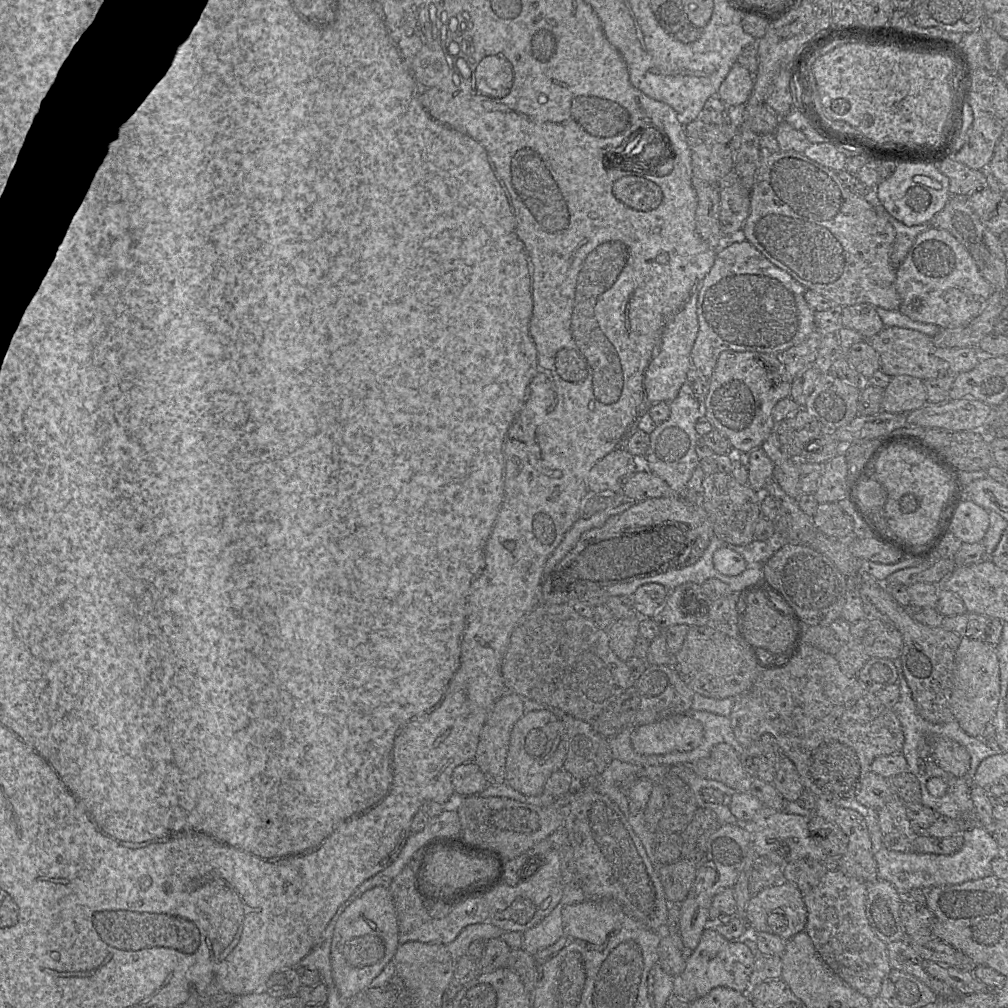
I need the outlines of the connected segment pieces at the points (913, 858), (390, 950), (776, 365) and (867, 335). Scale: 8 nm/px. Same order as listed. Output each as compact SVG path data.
M842 799L832 803L839 807L855 810L864 818L877 863L878 877L892 883L901 896L908 895L910 890L916 888L927 890L931 887L961 884L990 876L992 875L992 860L1003 855L1003 850L999 847L991 832L981 825L962 832L963 846L952 855L889 850L884 846L883 833L875 809L862 805L856 799Z
M376 886L353 901L339 917L331 945L332 975L339 994L350 1000L370 983L392 960L399 946L396 908L389 888Z
M736 352L720 353L709 378L709 391L703 402L705 416L731 443L734 451L749 453L761 447L775 430L772 411L776 403L790 395L791 384L784 381L785 367L776 353Z
M867 303L844 306L841 325L857 331L864 340L869 340L885 327L876 308Z

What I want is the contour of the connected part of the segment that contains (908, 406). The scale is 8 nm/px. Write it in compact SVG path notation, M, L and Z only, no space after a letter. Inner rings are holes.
M909 375L892 377L884 388L882 411L908 413L927 403L927 391L923 381Z

